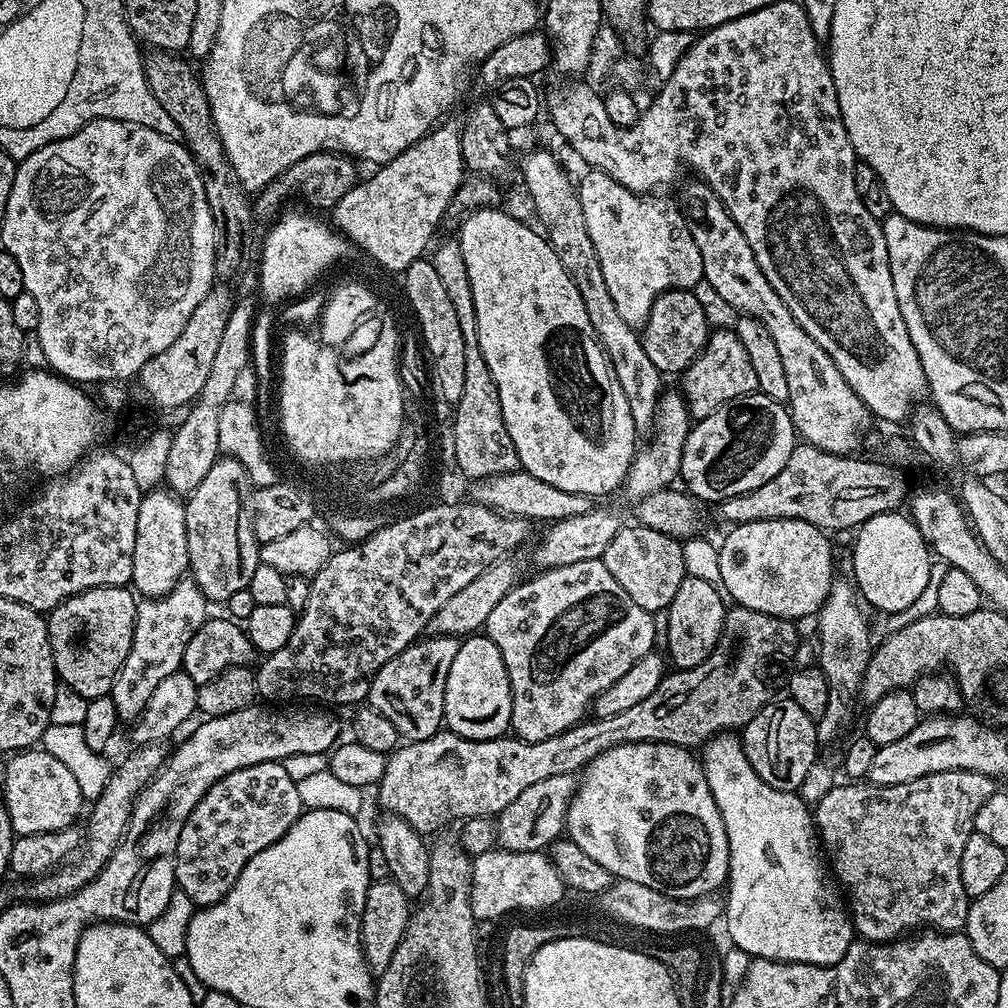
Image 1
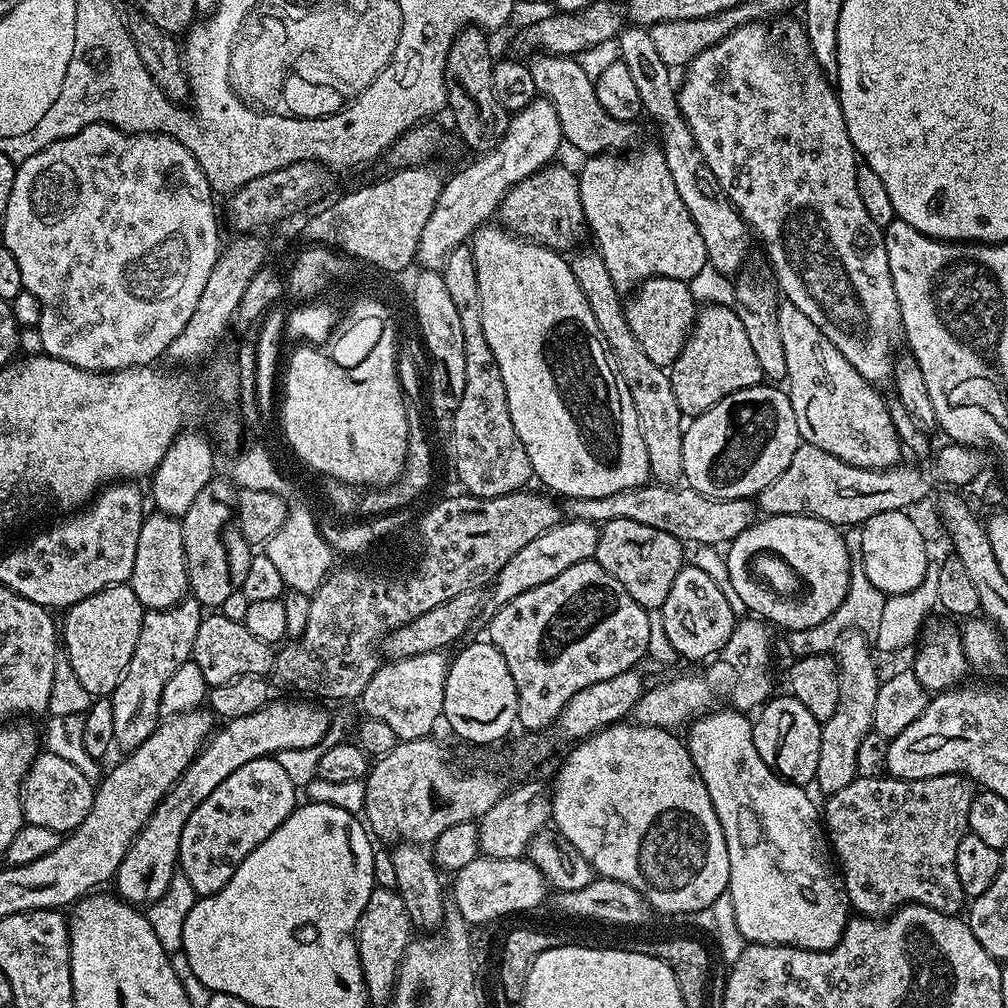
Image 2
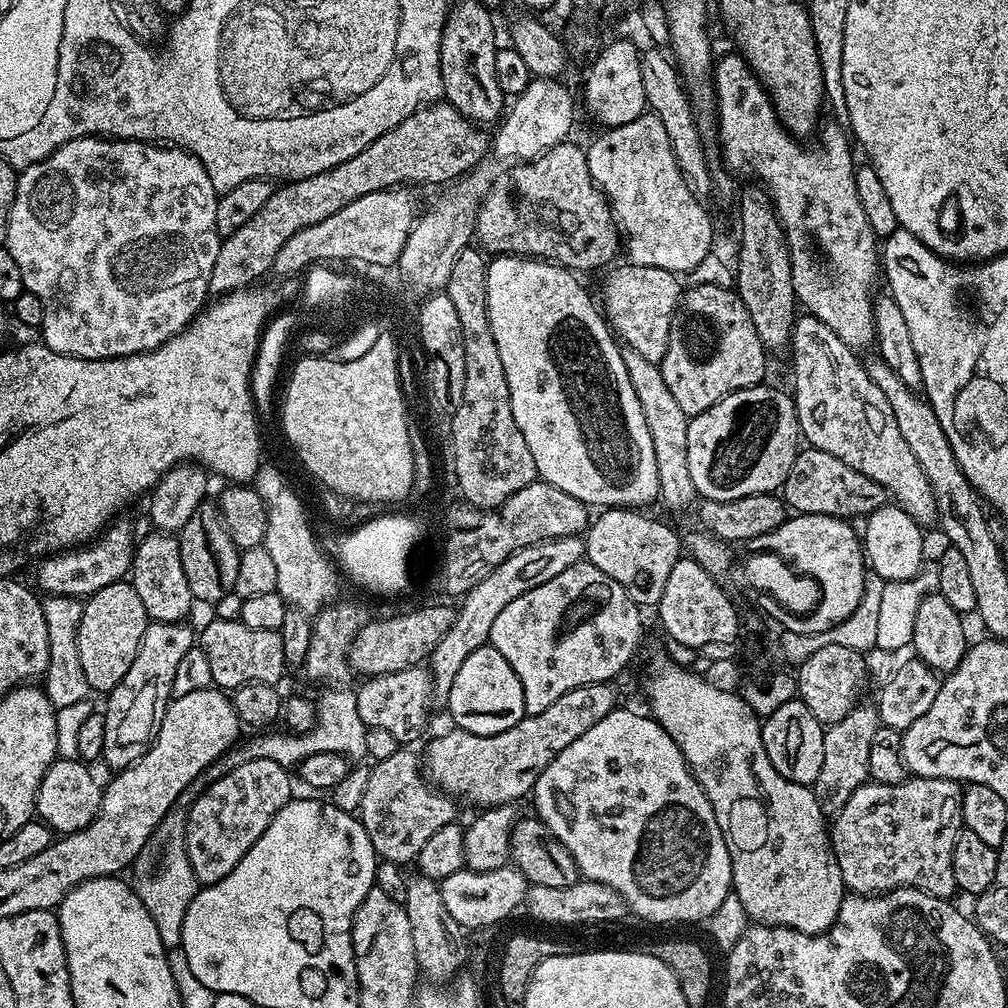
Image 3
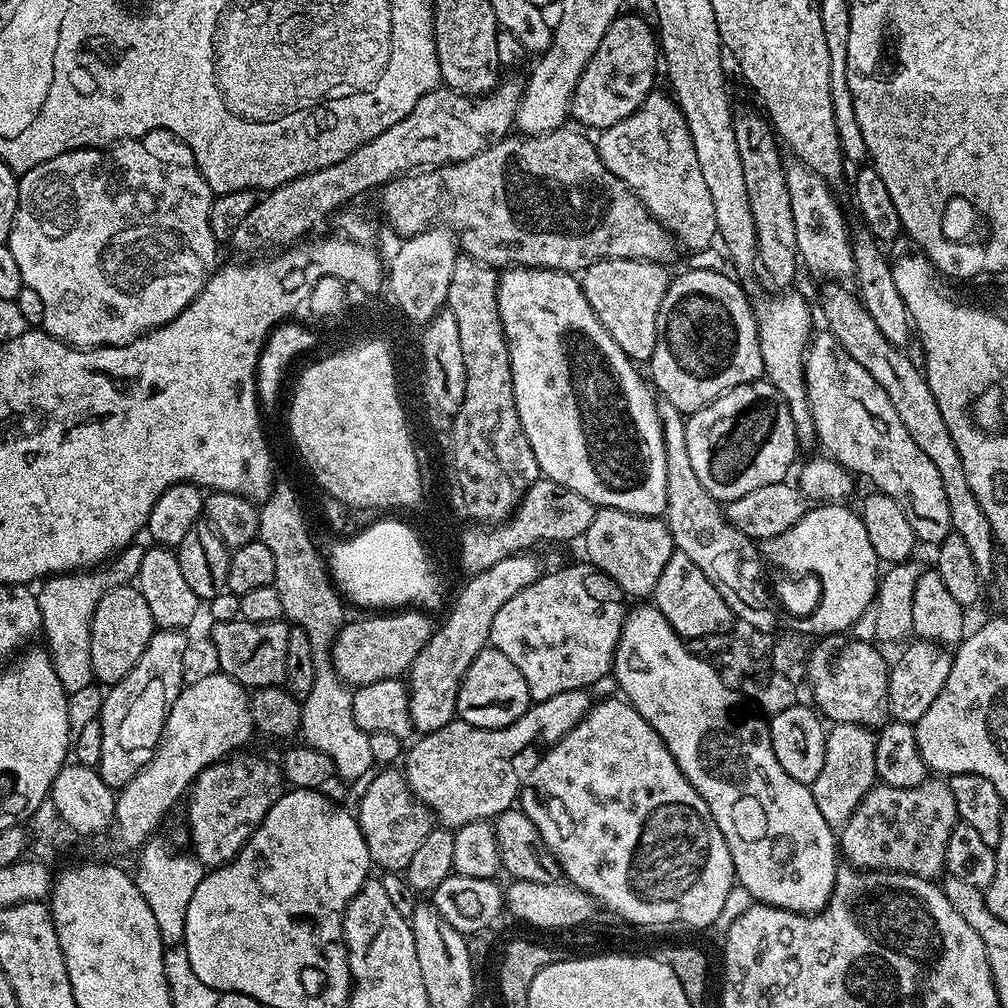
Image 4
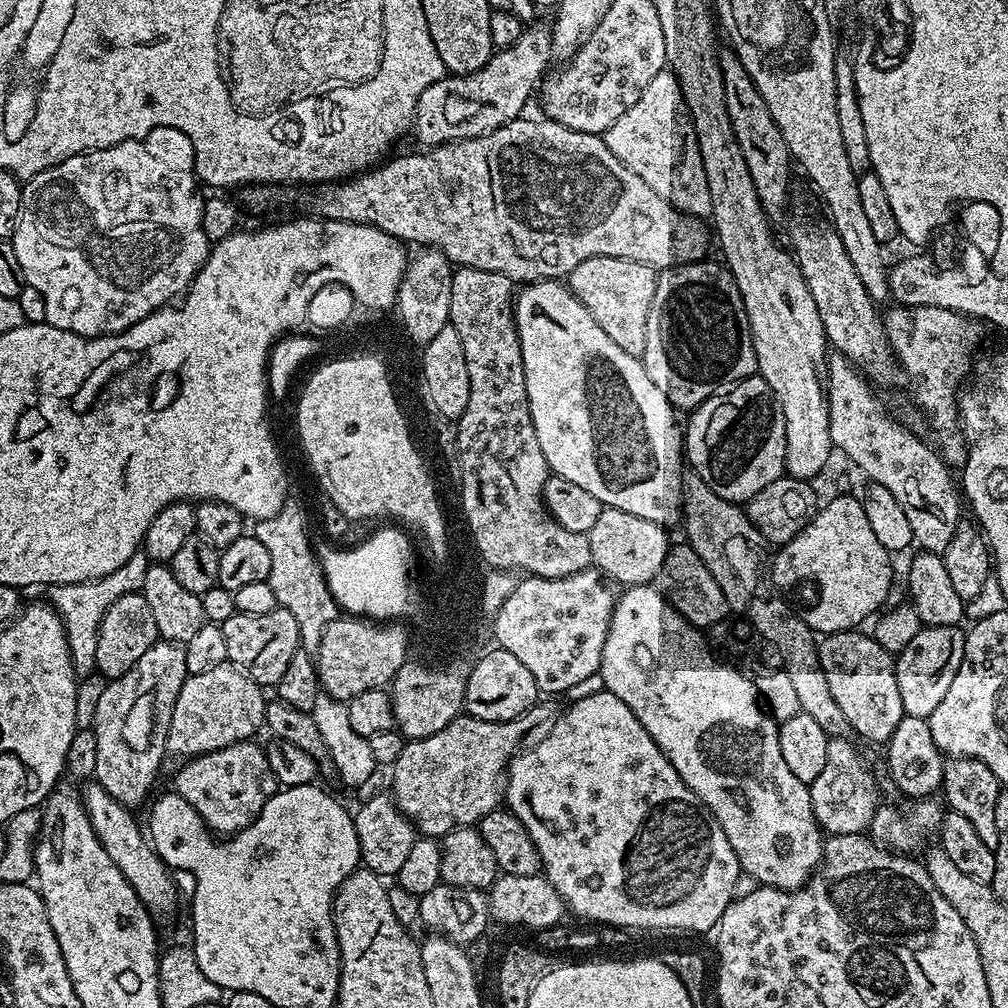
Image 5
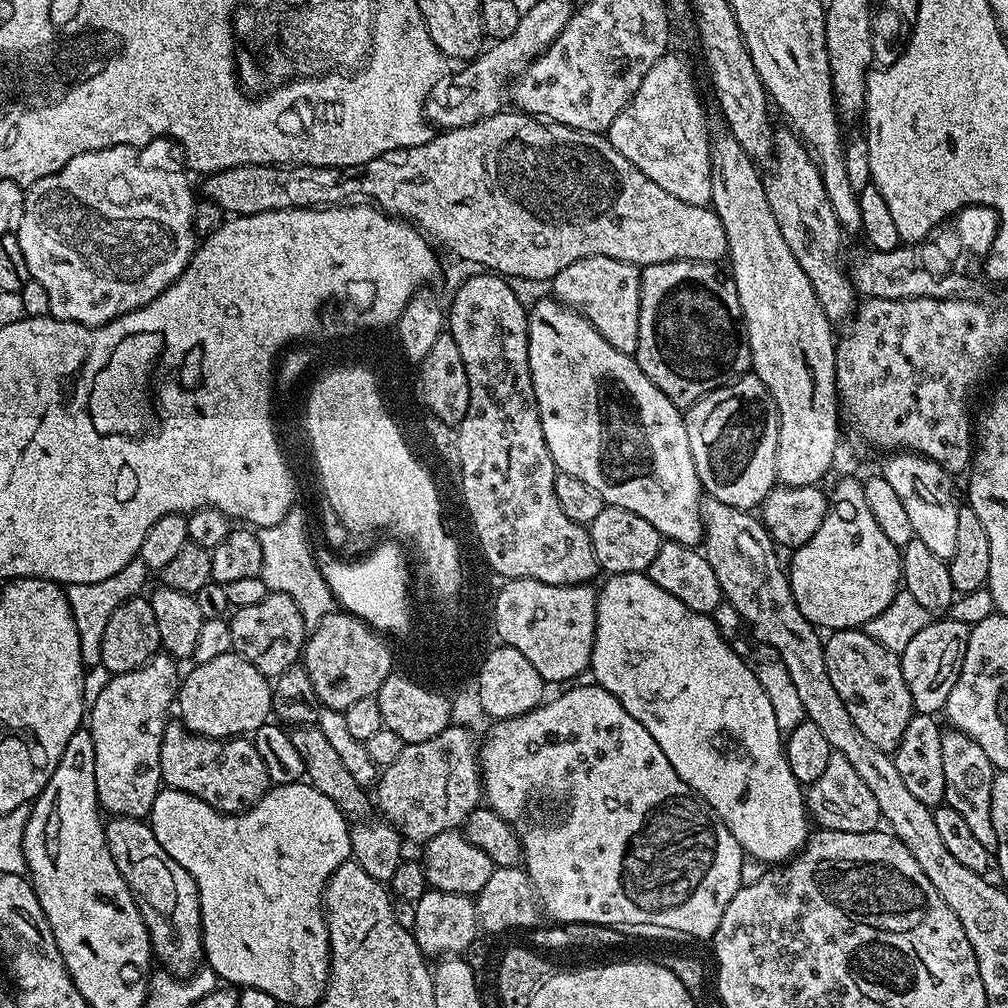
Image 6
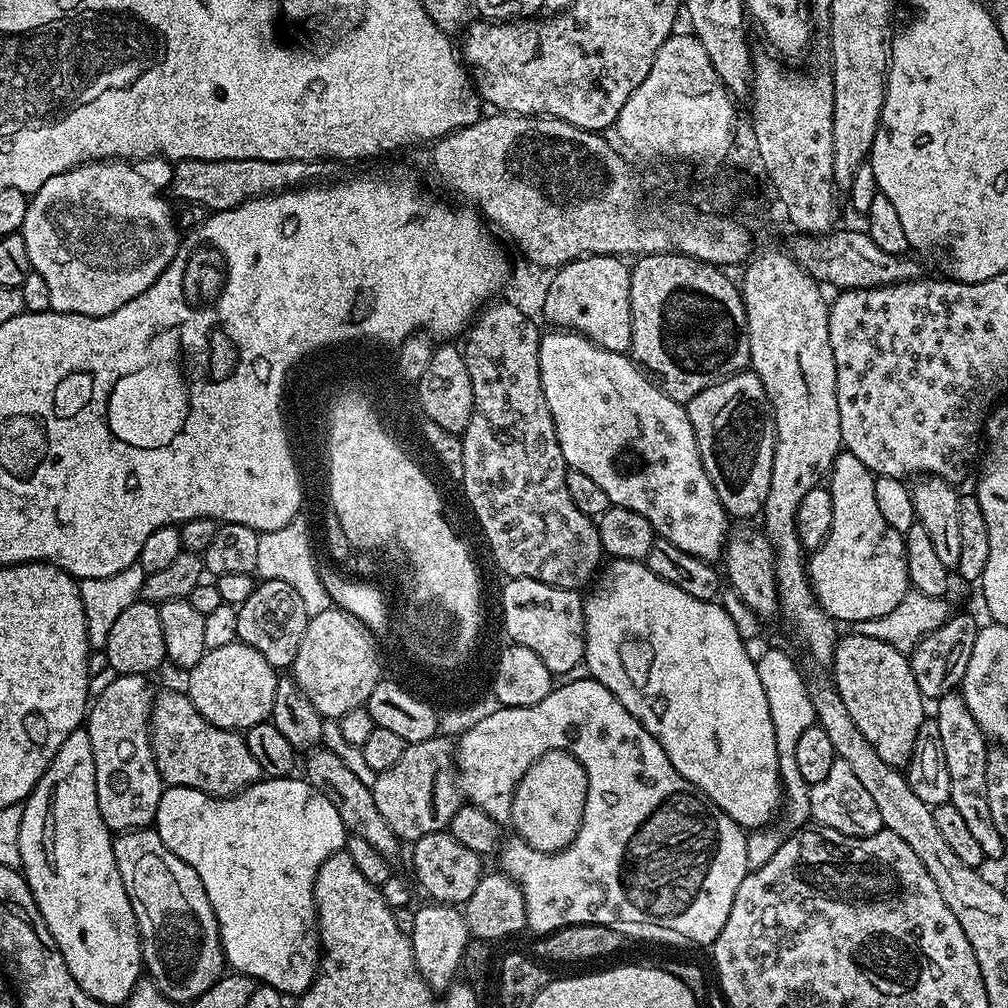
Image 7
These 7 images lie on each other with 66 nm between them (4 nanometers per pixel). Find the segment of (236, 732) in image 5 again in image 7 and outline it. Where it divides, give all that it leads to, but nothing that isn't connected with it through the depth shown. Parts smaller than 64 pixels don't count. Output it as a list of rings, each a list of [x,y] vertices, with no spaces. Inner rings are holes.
[[[235,642],[219,646],[218,649],[210,649],[204,653],[198,666],[191,668],[187,676],[186,695],[190,698],[193,708],[198,710],[198,714],[202,718],[206,718],[206,722],[210,722],[214,726],[247,730],[256,724],[265,723],[272,715],[278,672],[277,669],[270,666],[270,662],[266,662],[266,658],[262,658],[262,654],[258,654],[258,650],[254,650],[250,646]]]

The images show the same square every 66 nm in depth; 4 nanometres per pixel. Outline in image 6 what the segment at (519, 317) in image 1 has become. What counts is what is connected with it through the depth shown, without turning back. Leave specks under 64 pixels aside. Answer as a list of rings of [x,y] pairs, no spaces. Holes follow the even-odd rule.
[[[555,298],[547,299],[540,300],[536,305],[531,305],[528,308],[530,374],[536,395],[536,405],[542,418],[542,432],[548,447],[547,455],[552,456],[553,462],[557,464],[555,467],[559,471],[570,474],[573,478],[580,479],[581,482],[586,482],[586,486],[590,486],[590,490],[598,490],[605,505],[621,507],[633,511],[641,518],[646,518],[650,525],[660,532],[664,540],[673,540],[679,544],[699,545],[704,538],[704,523],[700,517],[702,489],[698,470],[694,466],[694,454],[690,454],[690,438],[686,434],[684,412],[670,397],[662,394],[662,390],[658,390],[658,386],[654,386],[654,382],[650,382],[650,378],[646,378],[646,374],[636,365],[632,356],[614,350],[614,346],[610,346],[610,342],[606,342],[606,338],[602,338],[602,334],[598,334],[598,330],[594,330],[594,326],[590,326],[590,322],[586,322],[586,318],[582,318],[575,310],[567,308],[565,304]]]

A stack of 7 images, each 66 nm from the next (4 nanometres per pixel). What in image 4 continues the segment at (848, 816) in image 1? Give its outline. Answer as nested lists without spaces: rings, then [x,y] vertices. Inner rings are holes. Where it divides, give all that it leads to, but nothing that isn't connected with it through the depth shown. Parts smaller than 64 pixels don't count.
[[[927,778],[910,789],[896,789],[877,783],[864,795],[862,802],[850,814],[850,818],[838,832],[838,848],[849,865],[861,870],[887,870],[921,876],[935,881],[945,871],[946,842],[948,832],[958,823],[954,794],[950,794],[947,783],[940,778]]]

